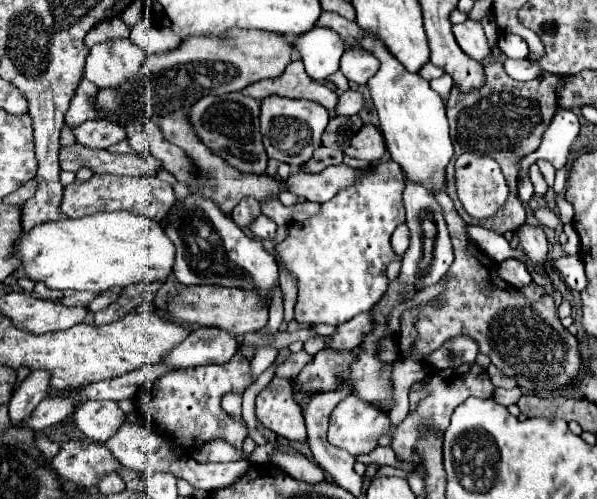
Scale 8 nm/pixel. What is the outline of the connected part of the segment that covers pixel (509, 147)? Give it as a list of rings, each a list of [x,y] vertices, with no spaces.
[[[486,62],[484,72],[486,82],[484,86],[480,86],[480,90],[460,92],[458,86],[452,88],[446,102],[446,114],[450,122],[450,138],[454,144],[454,160],[458,158],[458,154],[470,150],[480,156],[490,156],[500,164],[502,174],[510,186],[510,198],[500,214],[494,216],[490,226],[484,228],[496,234],[506,234],[526,222],[526,210],[518,200],[516,188],[518,160],[540,146],[542,134],[550,126],[558,110],[558,88],[564,84],[564,80],[556,74],[544,74],[530,82],[516,82],[504,72],[502,62]]]

